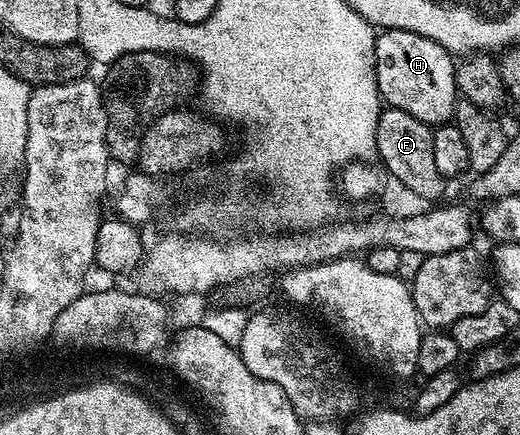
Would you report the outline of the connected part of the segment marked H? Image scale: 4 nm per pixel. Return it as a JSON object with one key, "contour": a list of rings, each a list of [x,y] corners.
{"contour":[[[396,28],[382,29],[375,38],[375,73],[382,103],[405,110],[425,125],[446,124],[454,117],[455,66],[452,53],[421,34]]]}

